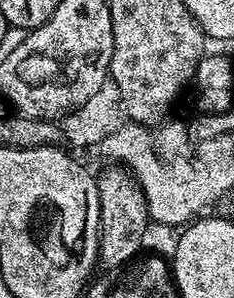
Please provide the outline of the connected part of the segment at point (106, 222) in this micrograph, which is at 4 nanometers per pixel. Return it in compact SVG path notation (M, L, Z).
M121 165L106 166L110 167L104 168L96 175L100 201L97 266L117 272L125 268L139 254L137 251L141 249L142 242L146 239L146 230L152 227L152 220L142 187L132 178L130 172Z

